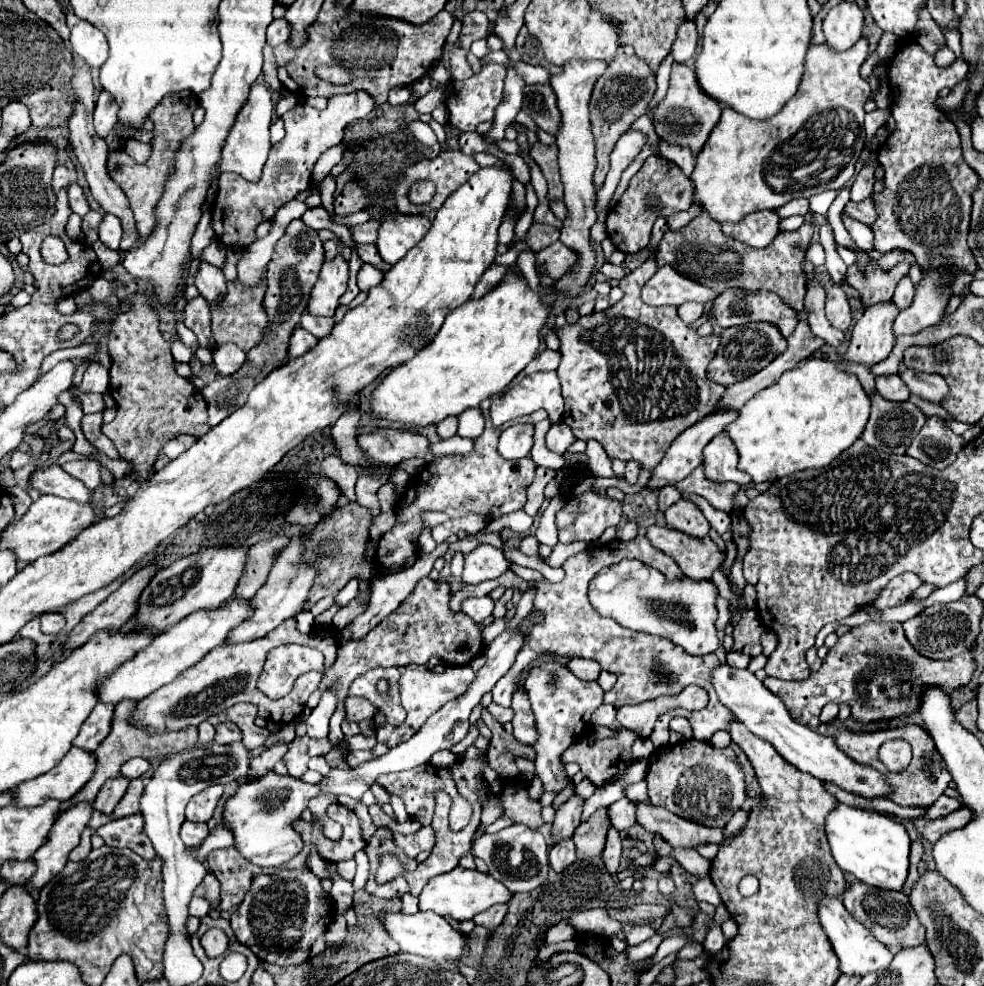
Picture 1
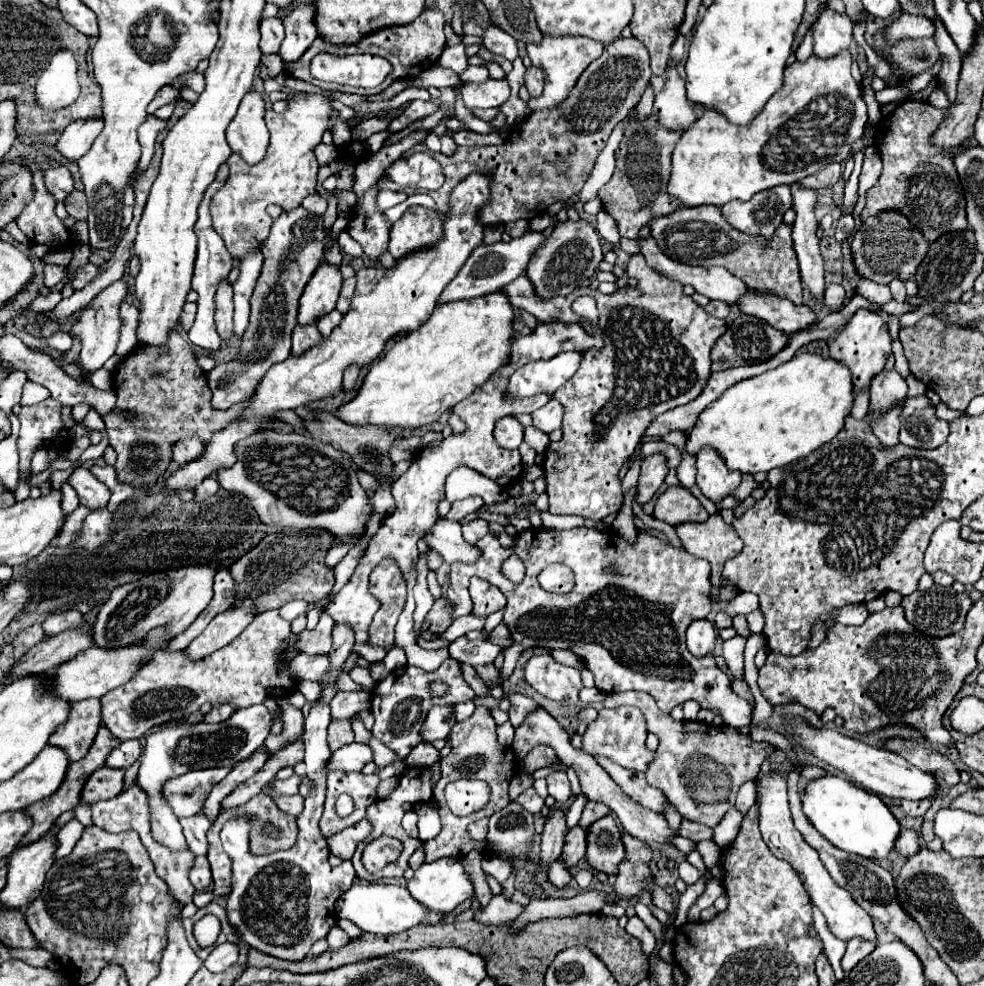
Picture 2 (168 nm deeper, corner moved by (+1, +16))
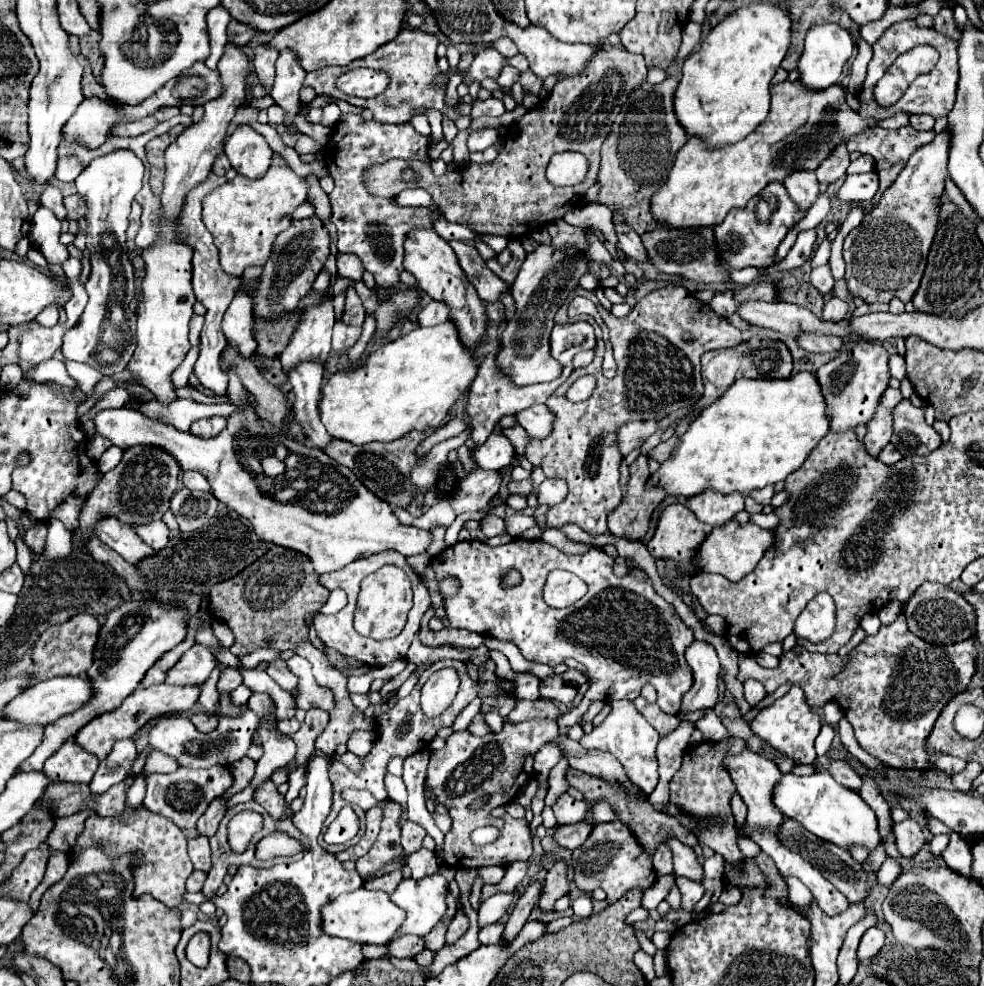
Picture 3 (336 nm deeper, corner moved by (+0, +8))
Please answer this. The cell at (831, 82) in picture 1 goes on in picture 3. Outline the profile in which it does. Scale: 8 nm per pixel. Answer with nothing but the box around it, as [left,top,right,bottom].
[652,80,874,228]

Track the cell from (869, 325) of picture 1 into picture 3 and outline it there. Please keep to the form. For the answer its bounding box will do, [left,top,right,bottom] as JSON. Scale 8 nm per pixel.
[816,340,888,432]

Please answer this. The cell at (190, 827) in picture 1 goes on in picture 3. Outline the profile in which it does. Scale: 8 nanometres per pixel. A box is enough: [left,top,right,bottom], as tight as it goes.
[188,836,210,872]

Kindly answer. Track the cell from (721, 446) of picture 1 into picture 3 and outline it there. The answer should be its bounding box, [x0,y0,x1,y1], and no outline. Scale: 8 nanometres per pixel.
[688,490,744,526]

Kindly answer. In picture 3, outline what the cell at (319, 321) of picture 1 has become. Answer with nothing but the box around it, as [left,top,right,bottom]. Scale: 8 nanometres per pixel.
[332,320,362,352]

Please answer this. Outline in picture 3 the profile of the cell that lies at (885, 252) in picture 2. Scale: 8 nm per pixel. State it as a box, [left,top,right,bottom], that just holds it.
[846,130,950,302]

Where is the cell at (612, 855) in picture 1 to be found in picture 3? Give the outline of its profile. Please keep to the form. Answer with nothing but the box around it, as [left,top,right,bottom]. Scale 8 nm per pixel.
[572,822,656,904]

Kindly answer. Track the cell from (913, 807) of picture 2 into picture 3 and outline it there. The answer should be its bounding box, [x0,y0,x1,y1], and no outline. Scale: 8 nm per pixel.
[894,818,926,856]

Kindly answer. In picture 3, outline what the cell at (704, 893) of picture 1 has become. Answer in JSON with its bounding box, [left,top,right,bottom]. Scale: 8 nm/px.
[676,876,704,914]

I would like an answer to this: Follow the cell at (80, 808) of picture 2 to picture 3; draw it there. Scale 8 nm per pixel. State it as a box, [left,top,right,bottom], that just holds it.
[46,812,92,852]

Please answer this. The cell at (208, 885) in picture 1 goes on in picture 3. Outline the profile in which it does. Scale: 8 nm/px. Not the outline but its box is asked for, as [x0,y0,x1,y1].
[186,870,206,892]

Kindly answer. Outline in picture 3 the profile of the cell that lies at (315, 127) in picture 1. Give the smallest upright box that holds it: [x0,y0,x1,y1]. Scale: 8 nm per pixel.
[202,152,308,276]

